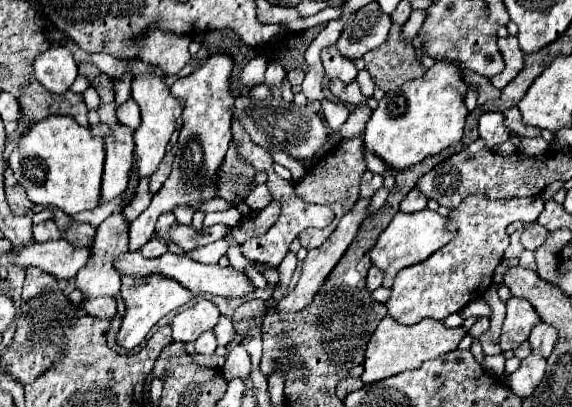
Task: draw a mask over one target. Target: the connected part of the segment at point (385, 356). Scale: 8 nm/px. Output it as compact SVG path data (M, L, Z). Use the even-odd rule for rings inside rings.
M383 318L383 322L379 322L377 330L373 332L369 344L367 344L367 352L365 352L365 372L361 376L361 380L365 384L373 384L377 380L395 376L399 372L405 370L415 370L419 368L425 360L433 360L439 358L445 352L451 352L457 348L457 344L461 342L461 338L467 332L463 328L447 328L437 320L425 318L419 324L413 326L403 326L399 322L395 322L393 318Z

